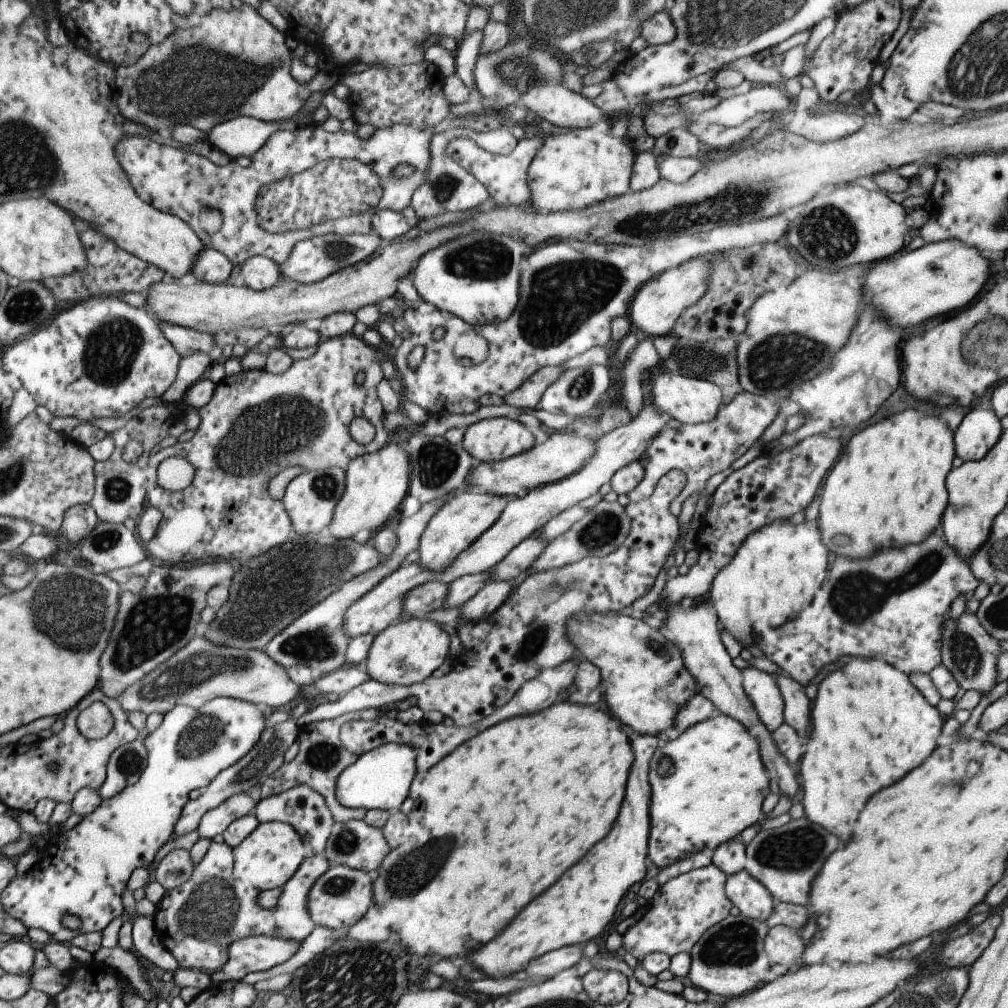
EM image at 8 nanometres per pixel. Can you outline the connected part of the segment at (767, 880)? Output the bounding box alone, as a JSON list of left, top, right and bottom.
[745,819,838,905]

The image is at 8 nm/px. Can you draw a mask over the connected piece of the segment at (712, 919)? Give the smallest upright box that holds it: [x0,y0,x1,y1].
[622,865,733,962]

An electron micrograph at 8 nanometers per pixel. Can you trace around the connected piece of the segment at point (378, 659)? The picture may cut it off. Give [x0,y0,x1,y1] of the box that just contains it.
[366,616,450,686]

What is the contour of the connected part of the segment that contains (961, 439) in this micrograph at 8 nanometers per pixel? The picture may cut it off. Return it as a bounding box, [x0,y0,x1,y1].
[953,408,1002,461]

